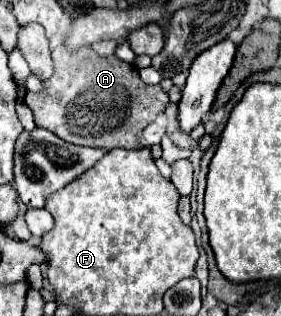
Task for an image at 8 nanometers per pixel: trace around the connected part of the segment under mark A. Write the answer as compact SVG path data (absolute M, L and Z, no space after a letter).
M64 46L52 50L54 74L44 80L42 92L28 92L24 102L34 112L34 122L40 128L46 128L60 136L66 142L94 148L136 148L136 136L142 132L168 104L168 94L160 86L148 86L140 80L138 70L132 64L118 60L116 56L100 56L90 46L80 48L78 52L68 52Z

